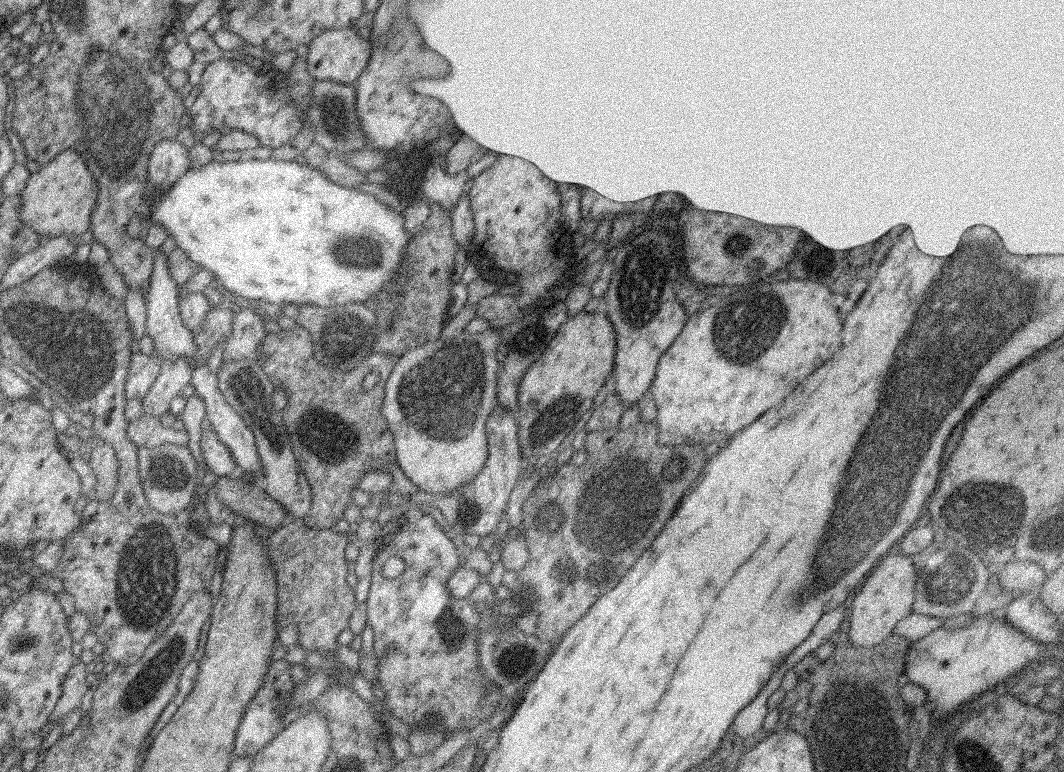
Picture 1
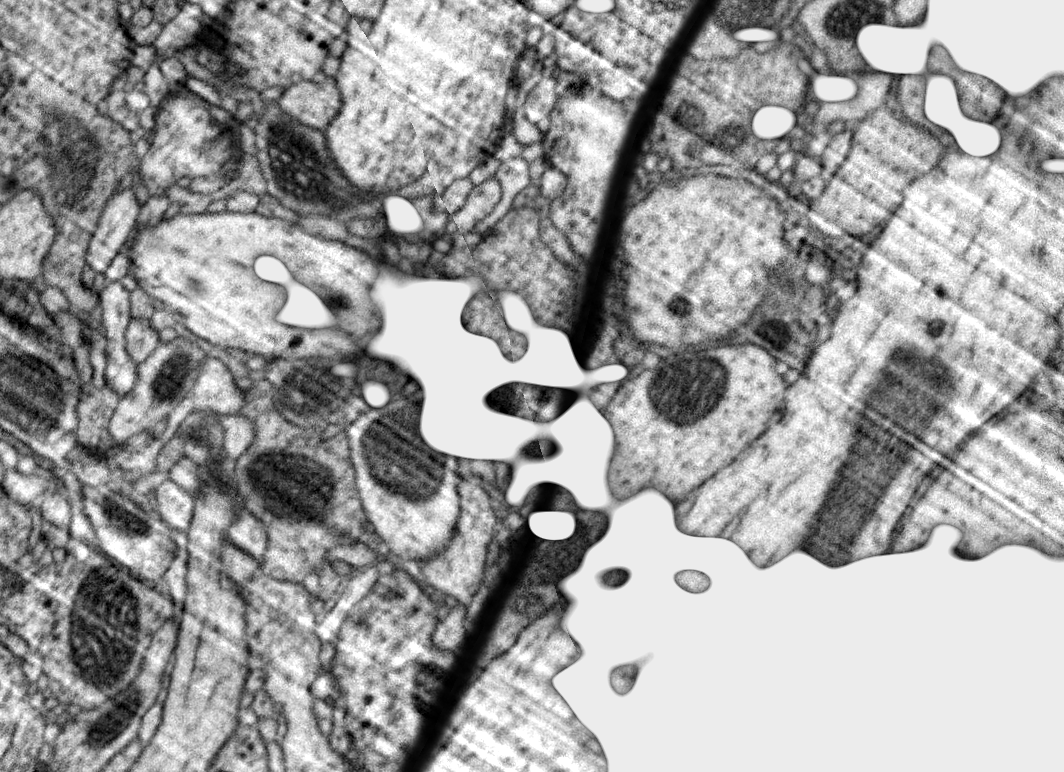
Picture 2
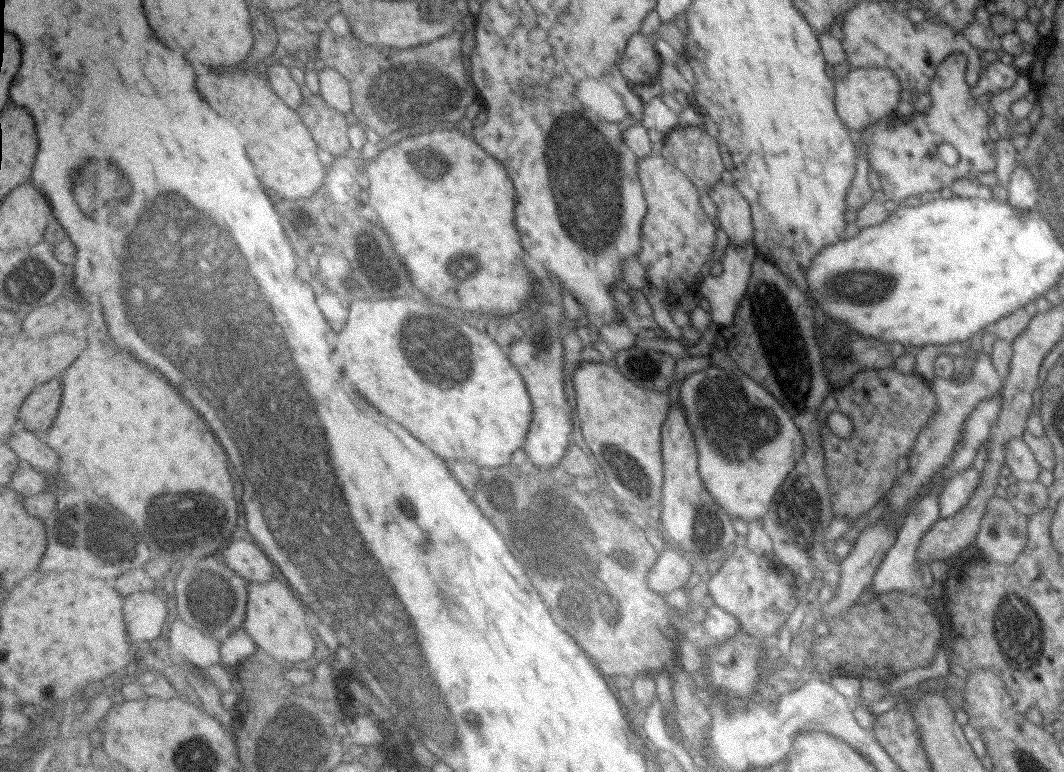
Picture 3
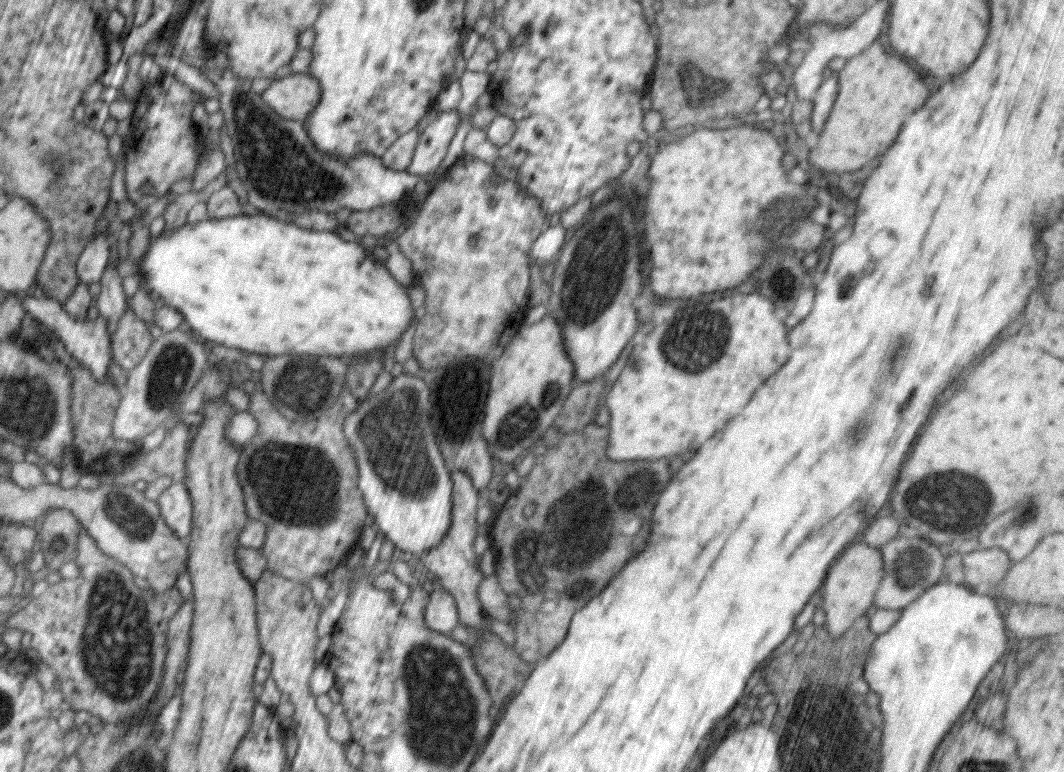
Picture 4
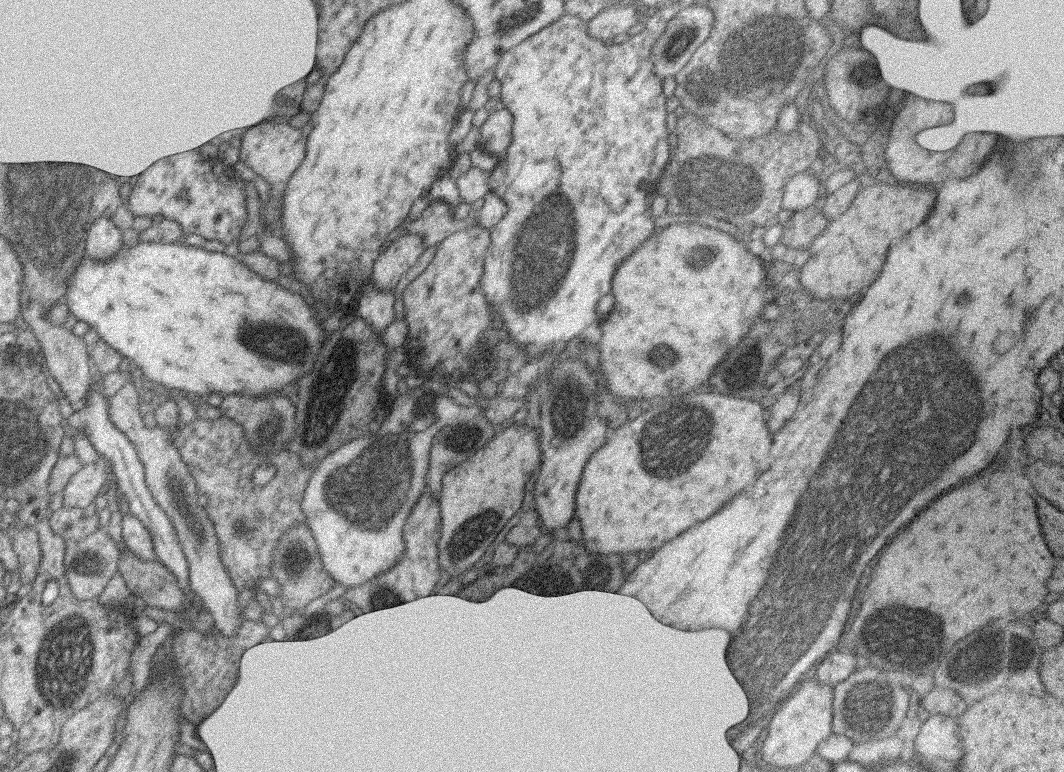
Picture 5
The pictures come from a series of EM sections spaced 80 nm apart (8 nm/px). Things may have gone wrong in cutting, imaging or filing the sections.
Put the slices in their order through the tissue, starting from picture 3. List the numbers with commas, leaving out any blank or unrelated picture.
3, 5, 1, 2, 4

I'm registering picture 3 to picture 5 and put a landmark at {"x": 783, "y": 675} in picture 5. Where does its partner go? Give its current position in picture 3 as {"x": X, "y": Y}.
{"x": 300, "y": 572}

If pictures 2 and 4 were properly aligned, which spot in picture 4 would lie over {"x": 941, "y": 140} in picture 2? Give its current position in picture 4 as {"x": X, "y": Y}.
{"x": 927, "y": 72}

